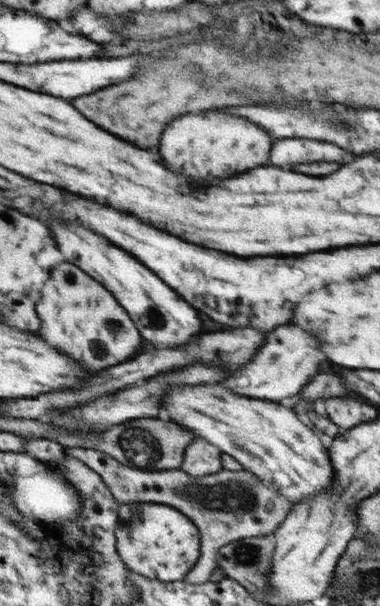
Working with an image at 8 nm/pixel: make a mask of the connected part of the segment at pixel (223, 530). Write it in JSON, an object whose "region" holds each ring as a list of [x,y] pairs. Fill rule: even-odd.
{"region":[[[71,448],[69,455],[87,462],[107,482],[112,493],[122,504],[135,501],[175,506],[192,518],[201,533],[204,549],[196,567],[188,572],[188,583],[203,584],[219,567],[220,549],[225,545],[244,538],[269,536],[287,520],[295,506],[279,489],[264,484],[260,477],[250,470],[222,470],[211,476],[192,477],[181,468],[173,470],[144,470],[124,465],[111,454],[97,449]]]}

